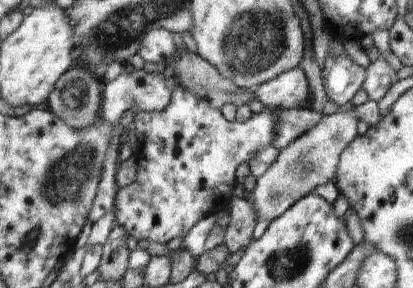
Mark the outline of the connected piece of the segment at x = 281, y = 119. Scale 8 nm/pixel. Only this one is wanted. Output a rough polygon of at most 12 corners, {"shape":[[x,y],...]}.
{"shape":[[309,107],[275,109],[278,150],[323,118]]}

